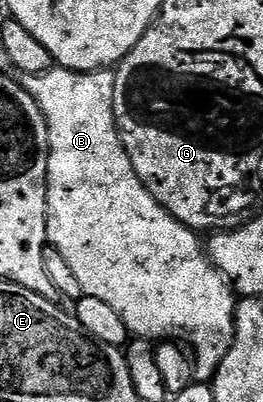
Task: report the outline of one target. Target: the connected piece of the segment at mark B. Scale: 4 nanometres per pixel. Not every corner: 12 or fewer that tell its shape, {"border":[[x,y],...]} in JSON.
{"border":[[115,72],[22,74],[47,242],[132,337],[214,381],[236,293],[145,190]]}

